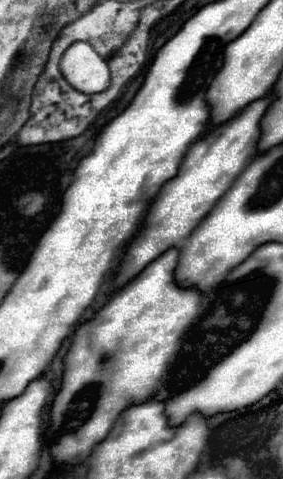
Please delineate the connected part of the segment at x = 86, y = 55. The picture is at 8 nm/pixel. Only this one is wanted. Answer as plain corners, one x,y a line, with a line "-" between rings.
73,42
61,56
59,70
63,78
83,94
97,94
109,86
107,62
87,42

